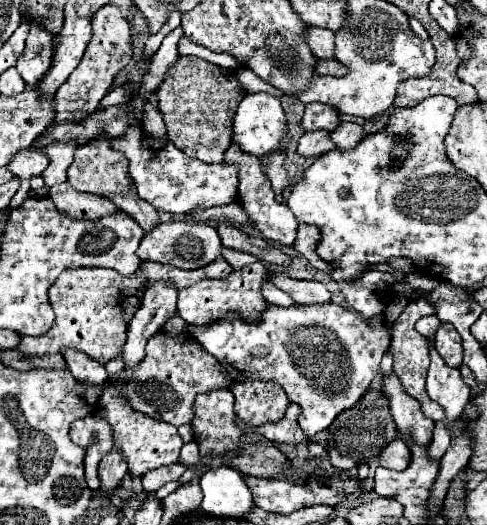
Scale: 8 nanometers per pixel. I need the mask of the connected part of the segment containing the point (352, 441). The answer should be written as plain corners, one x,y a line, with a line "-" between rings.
367,389
363,399
355,407
349,407
339,417
335,417
335,423
327,429
327,453
329,461
335,469
349,471
363,463
369,463
373,457
379,457
383,447
397,437
397,425
389,411
389,399
383,395
381,389

